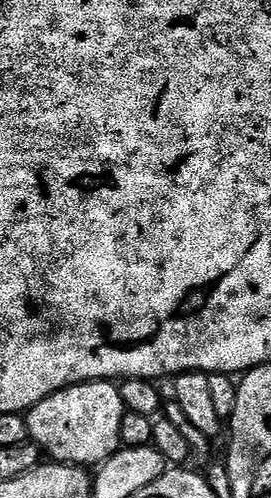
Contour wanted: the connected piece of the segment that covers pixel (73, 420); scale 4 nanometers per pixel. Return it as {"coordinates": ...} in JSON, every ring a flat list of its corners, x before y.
{"coordinates":[[114,382,75,383,45,397,45,401,26,412,27,434,30,442,39,446,40,452,48,451,54,462,91,469,120,450,124,410,121,393]]}

